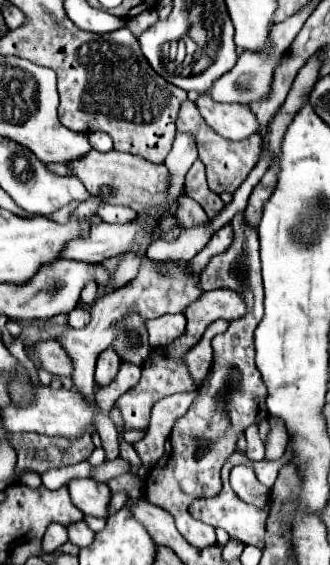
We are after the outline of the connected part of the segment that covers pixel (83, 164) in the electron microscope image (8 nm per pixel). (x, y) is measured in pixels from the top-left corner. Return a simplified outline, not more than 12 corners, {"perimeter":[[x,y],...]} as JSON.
{"perimeter":[[91,150],[67,162],[89,194],[133,210],[165,202],[169,172]]}

